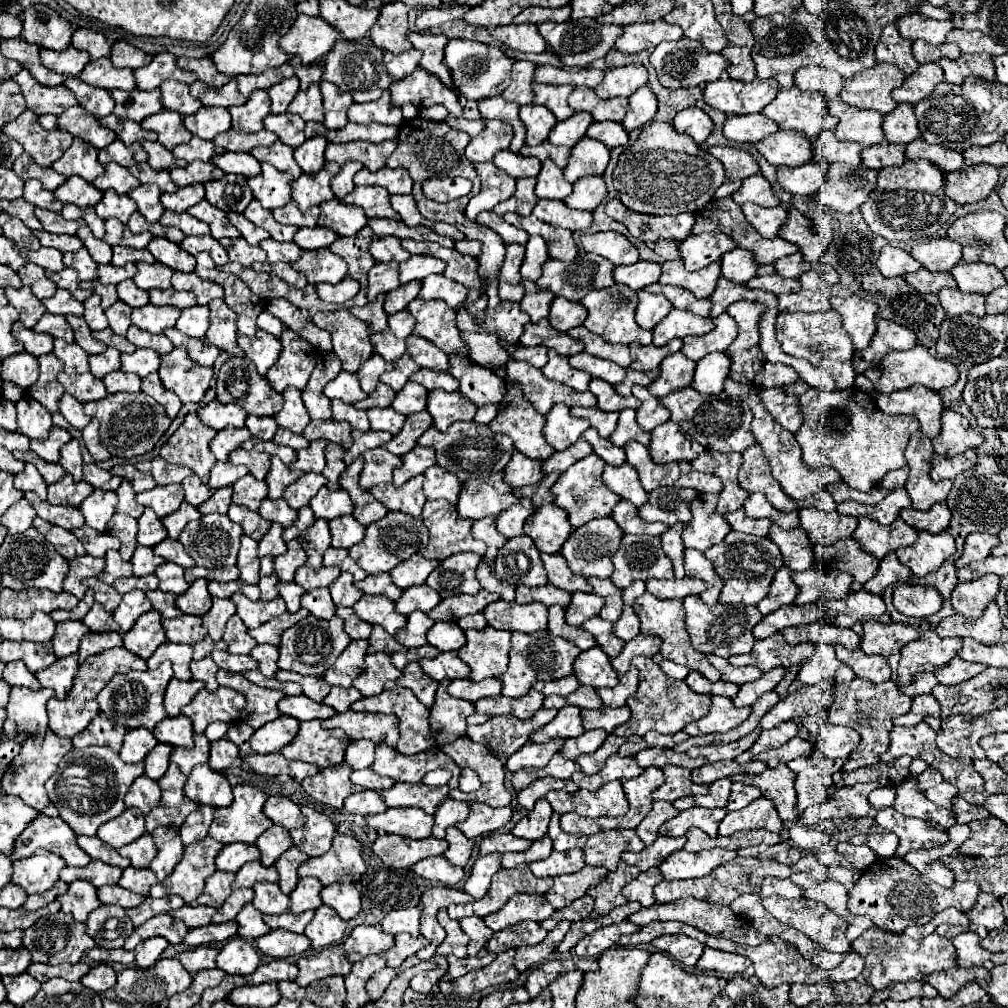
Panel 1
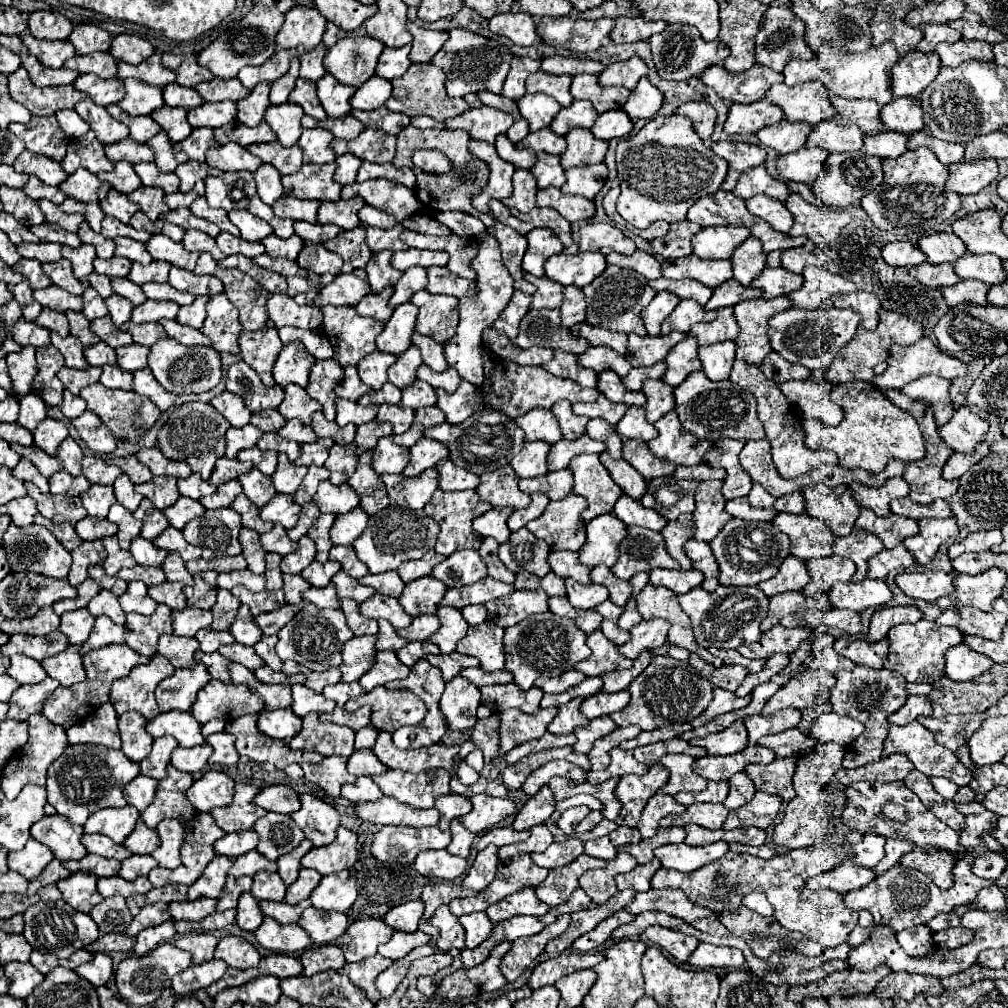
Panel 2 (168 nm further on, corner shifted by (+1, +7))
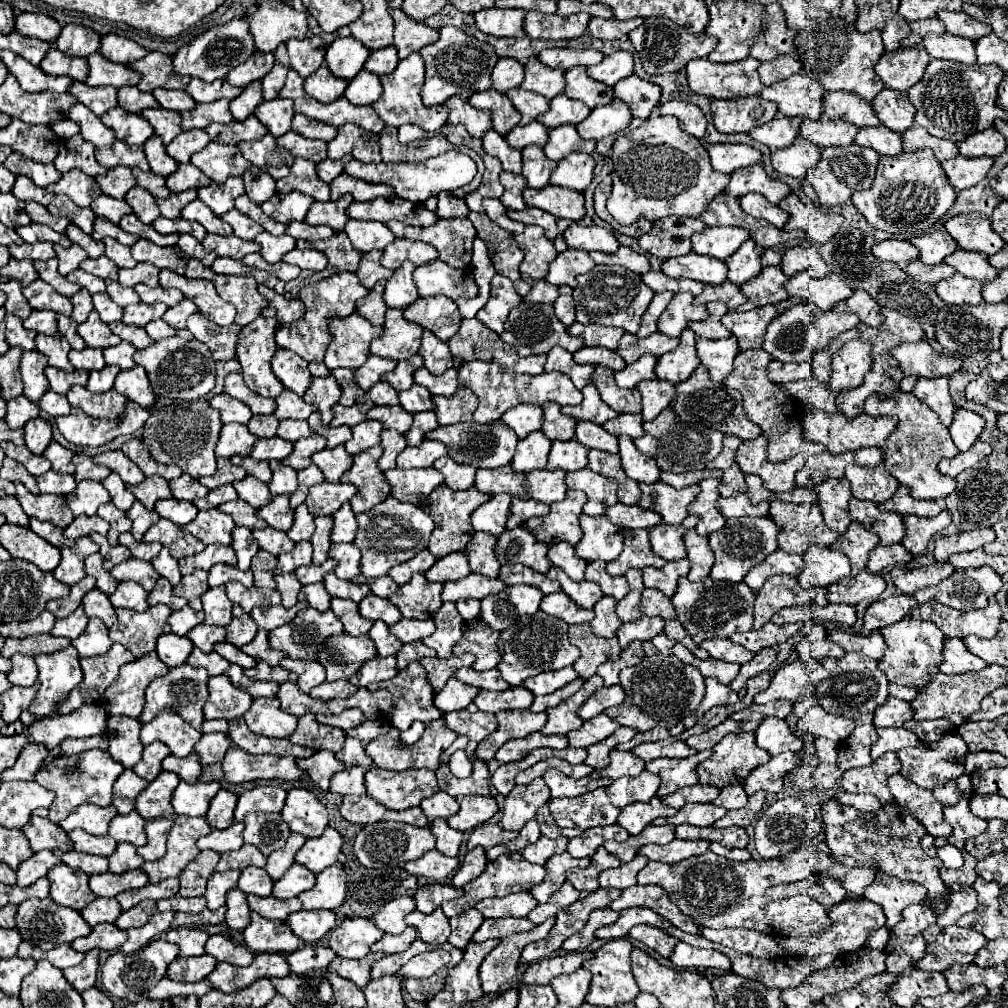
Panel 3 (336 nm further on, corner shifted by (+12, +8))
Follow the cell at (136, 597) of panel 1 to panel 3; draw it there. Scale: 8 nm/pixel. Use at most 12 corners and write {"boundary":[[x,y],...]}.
{"boundary":[[120,582],[110,596],[114,608],[148,610],[148,592],[136,582]]}

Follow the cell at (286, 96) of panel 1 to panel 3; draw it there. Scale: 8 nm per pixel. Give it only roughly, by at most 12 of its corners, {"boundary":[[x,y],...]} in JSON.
{"boundary":[[286,44],[276,48],[274,68],[262,80],[264,100],[280,94],[290,70]]}

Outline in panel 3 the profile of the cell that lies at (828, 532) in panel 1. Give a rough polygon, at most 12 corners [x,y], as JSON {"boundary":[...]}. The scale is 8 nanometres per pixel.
{"boundary":[[848,480],[814,486],[826,526],[844,534],[852,522]]}

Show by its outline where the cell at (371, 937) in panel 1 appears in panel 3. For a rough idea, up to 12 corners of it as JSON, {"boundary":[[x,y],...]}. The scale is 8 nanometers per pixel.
{"boundary":[[344,920],[330,934],[342,958],[364,958],[382,938],[372,920]]}

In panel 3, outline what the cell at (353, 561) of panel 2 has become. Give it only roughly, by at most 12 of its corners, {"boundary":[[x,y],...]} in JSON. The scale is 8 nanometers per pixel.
{"boundary":[[332,544],[338,578],[360,574],[362,554],[354,544]]}

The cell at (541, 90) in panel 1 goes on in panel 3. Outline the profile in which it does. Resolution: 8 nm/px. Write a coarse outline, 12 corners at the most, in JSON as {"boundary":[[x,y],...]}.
{"boundary":[[532,56],[524,90],[554,98],[564,92],[564,72]]}

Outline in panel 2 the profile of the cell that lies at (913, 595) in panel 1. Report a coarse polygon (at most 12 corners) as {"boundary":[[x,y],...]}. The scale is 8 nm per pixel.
{"boundary":[[943,571],[899,573],[895,585],[911,599],[935,603],[953,591]]}

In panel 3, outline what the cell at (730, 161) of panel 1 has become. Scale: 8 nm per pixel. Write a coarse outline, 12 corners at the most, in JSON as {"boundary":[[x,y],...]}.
{"boundary":[[710,144],[712,166],[722,174],[762,162],[746,144]]}

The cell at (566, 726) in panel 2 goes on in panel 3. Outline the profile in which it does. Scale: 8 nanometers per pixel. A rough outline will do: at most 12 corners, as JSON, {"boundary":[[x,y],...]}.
{"boundary":[[598,674],[570,700],[546,710],[540,732],[568,734],[584,722],[578,708],[602,686]]}

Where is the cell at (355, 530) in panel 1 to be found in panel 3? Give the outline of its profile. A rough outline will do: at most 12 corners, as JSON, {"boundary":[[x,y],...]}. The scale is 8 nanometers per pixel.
{"boundary":[[350,504],[334,514],[332,542],[354,542],[358,522]]}

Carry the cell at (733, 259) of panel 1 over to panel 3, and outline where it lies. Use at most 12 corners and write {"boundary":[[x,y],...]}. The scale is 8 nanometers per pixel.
{"boundary":[[752,240],[724,260],[728,280],[738,286],[762,270]]}

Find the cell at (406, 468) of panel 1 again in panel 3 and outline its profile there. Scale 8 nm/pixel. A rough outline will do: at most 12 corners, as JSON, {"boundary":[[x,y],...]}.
{"boundary":[[436,440],[408,446],[398,454],[398,468],[428,468],[446,446]]}

